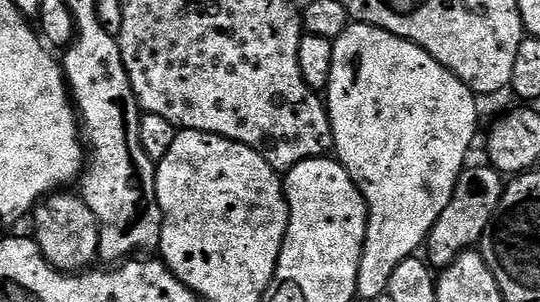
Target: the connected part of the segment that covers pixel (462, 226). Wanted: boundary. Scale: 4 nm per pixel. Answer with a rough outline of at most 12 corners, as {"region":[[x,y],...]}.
{"region":[[466,167],[427,237],[448,268],[480,245],[501,201],[502,175]]}

